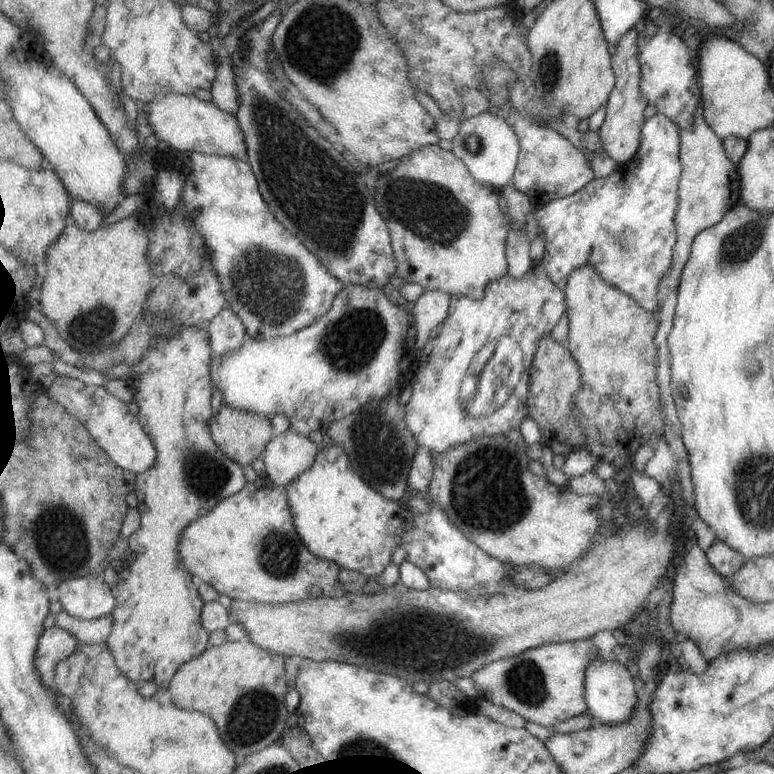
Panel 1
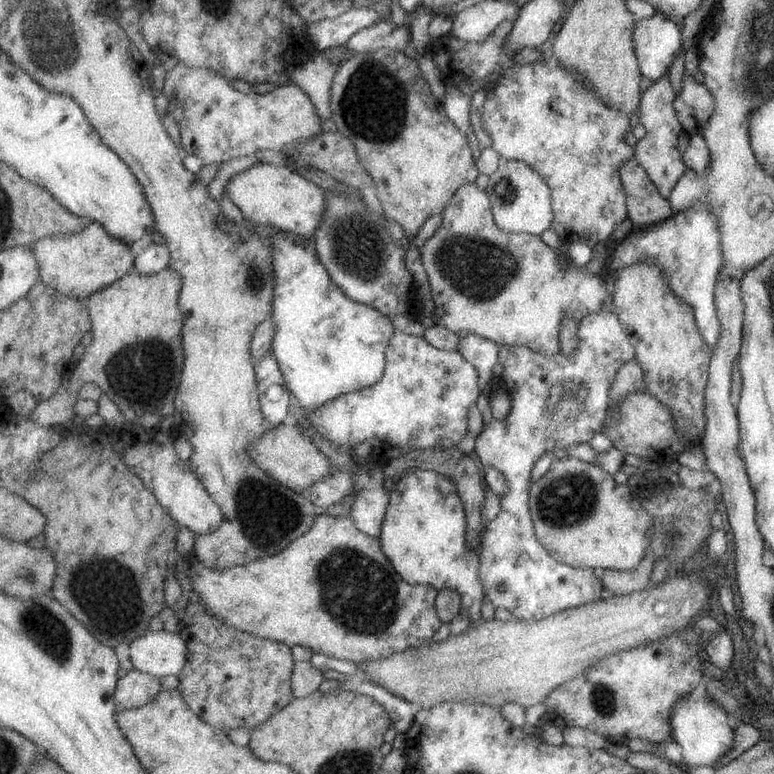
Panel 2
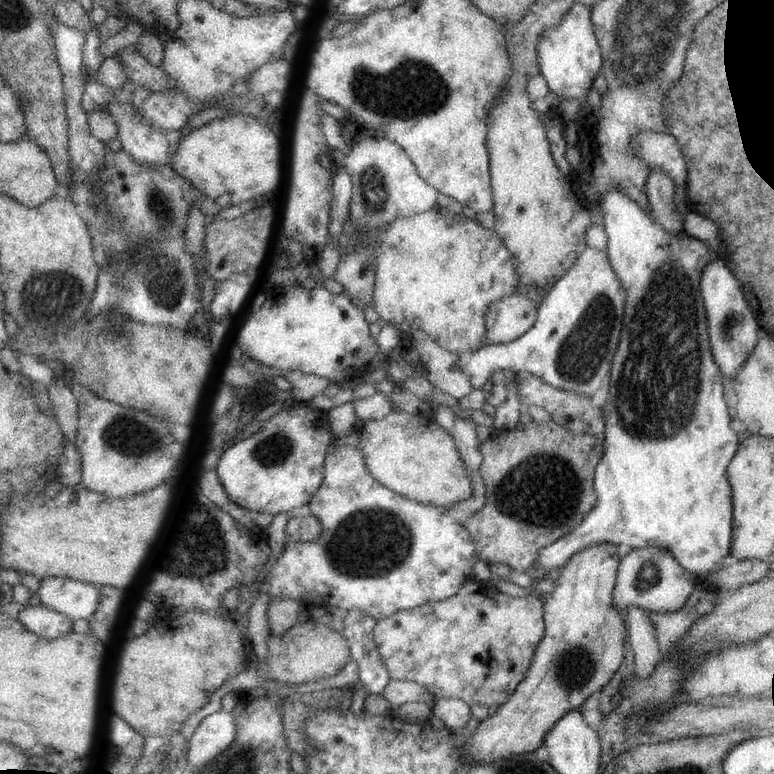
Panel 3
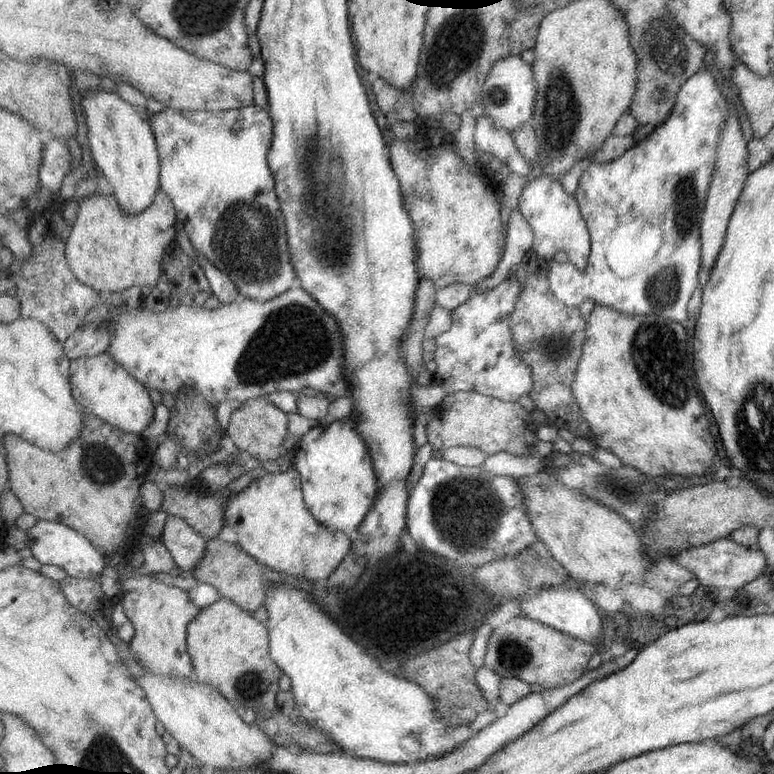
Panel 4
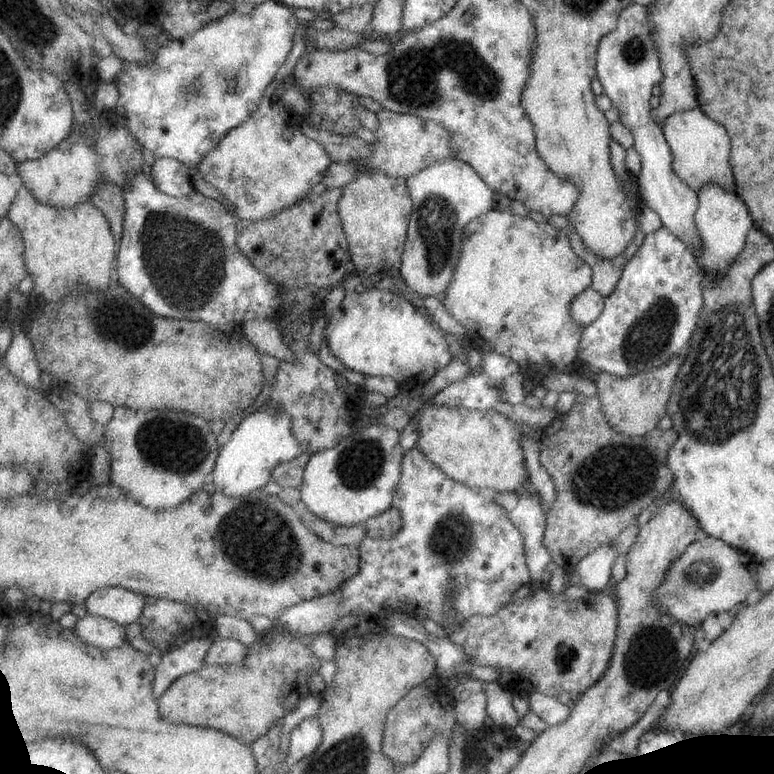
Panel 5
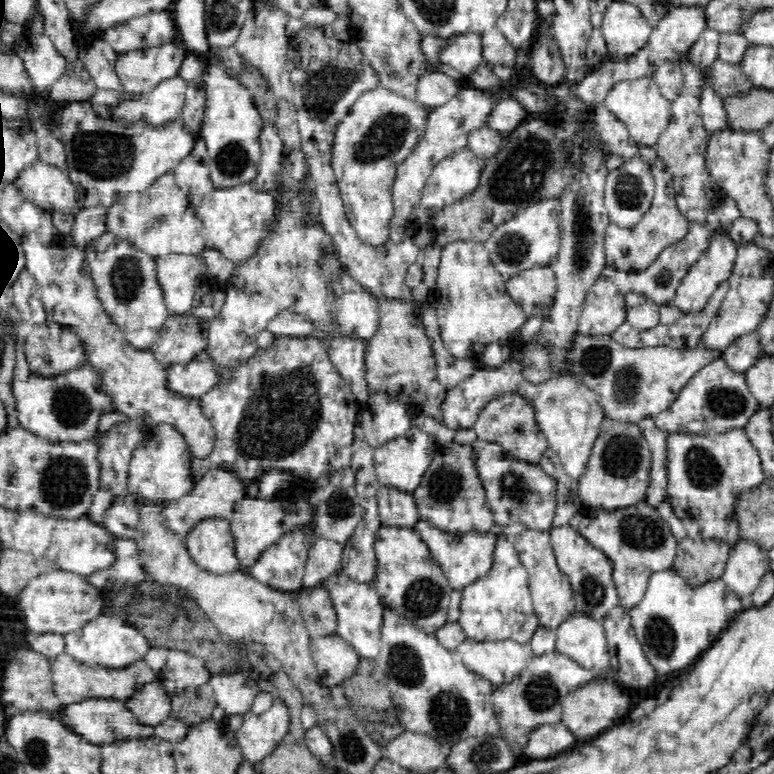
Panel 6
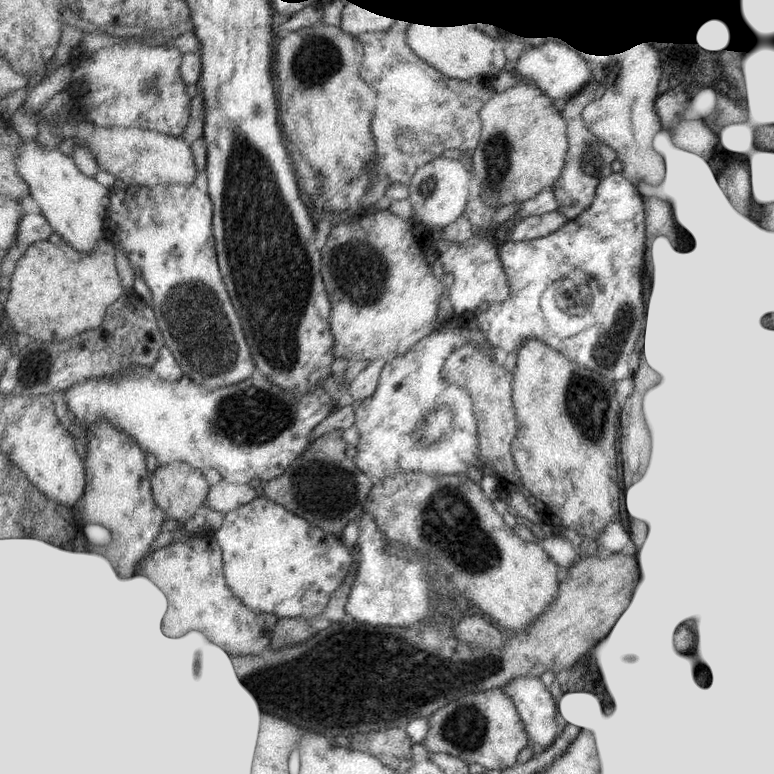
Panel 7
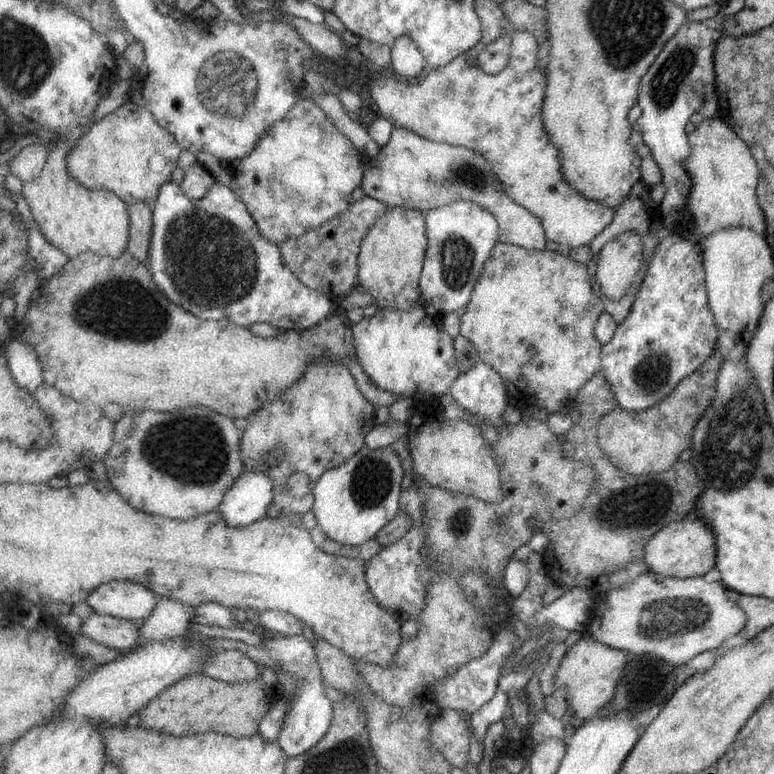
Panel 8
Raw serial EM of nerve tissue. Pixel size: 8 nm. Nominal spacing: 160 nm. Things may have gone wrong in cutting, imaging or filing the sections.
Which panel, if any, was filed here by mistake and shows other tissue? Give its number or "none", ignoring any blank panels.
6

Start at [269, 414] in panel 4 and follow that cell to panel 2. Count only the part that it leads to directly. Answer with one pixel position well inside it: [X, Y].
[286, 455]

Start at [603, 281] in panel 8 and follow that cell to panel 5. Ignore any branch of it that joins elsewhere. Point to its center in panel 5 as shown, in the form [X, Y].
[571, 19]

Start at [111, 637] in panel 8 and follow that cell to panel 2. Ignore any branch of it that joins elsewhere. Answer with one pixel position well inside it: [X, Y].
[135, 689]

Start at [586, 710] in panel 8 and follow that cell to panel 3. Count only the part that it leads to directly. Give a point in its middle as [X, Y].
[477, 647]

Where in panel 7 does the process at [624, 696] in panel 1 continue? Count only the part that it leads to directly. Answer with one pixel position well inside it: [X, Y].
[538, 708]

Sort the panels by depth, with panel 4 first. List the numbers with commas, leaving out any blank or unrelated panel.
4, 7, 1, 2, 3, 5, 8

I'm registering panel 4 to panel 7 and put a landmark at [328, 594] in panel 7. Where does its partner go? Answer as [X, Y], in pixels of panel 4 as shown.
[392, 509]

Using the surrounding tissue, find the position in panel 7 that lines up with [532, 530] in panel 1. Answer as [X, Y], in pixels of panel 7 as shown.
[495, 569]

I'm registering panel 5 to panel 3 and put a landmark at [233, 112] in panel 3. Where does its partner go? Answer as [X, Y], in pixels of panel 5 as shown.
[249, 112]

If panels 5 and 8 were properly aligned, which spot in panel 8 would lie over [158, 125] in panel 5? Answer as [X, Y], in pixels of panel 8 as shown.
[189, 117]

